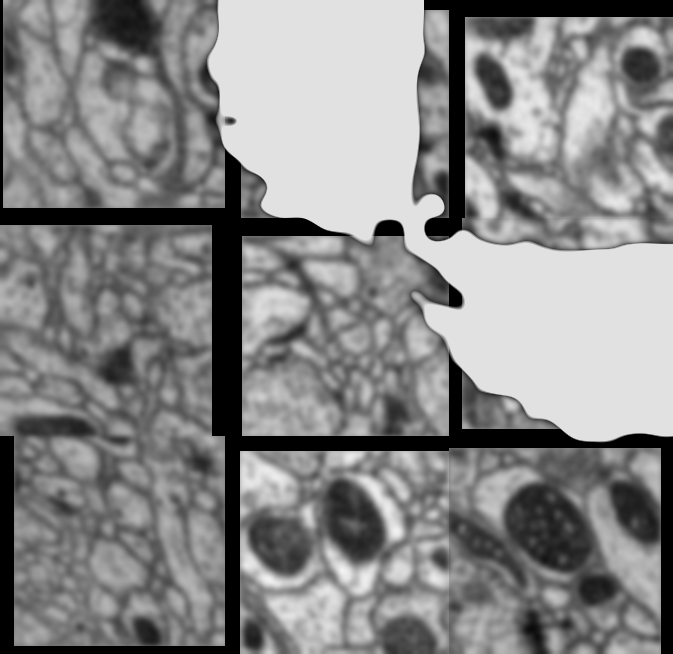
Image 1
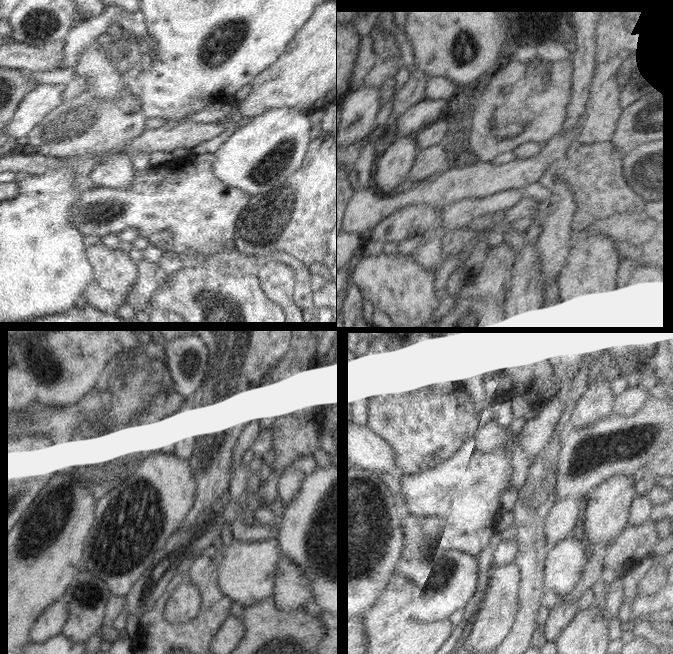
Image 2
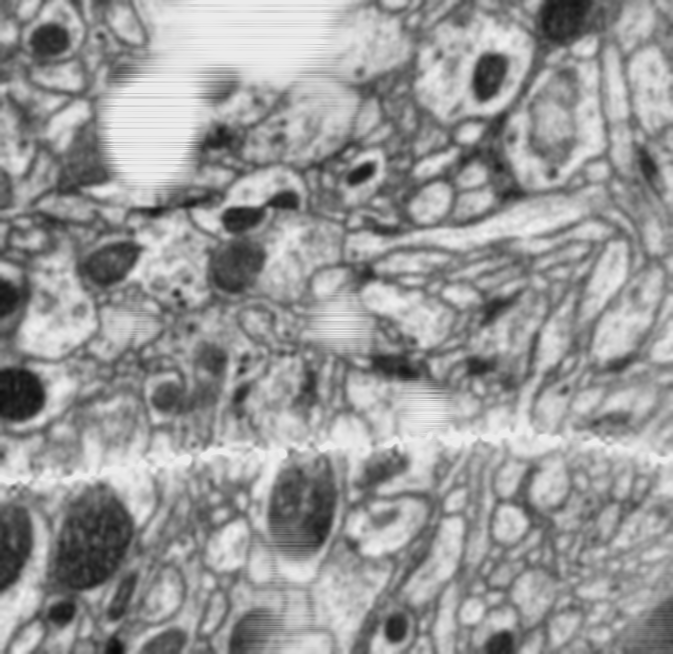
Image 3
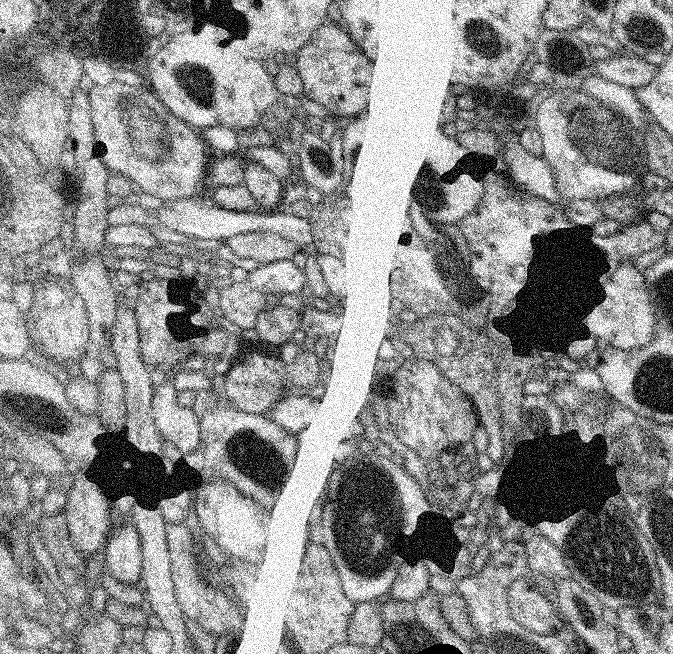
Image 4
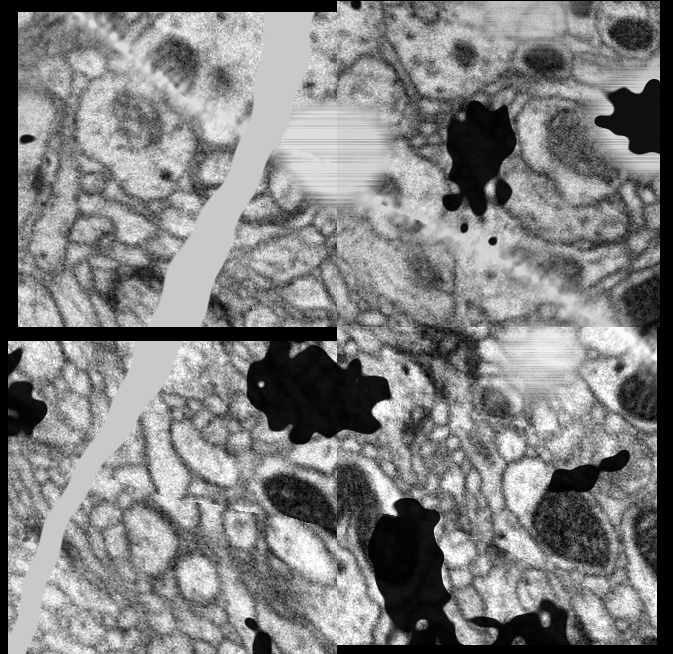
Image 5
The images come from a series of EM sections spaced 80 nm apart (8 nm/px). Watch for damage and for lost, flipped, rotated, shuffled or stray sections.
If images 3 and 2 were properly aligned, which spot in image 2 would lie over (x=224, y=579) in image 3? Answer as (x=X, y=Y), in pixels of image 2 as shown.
(x=241, y=603)

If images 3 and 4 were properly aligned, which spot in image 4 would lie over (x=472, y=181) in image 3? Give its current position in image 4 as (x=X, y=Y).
(x=230, y=177)

